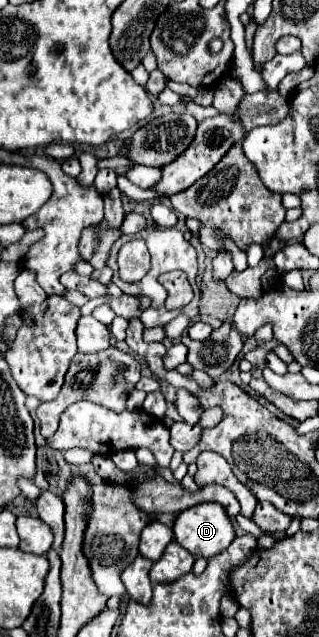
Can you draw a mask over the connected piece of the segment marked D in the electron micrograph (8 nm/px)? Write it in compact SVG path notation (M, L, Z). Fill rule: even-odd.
M201 502L183 510L173 524L175 542L193 556L211 558L225 550L235 538L233 524L225 508L217 502Z

